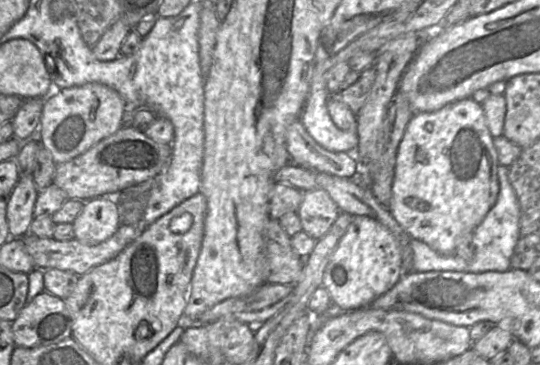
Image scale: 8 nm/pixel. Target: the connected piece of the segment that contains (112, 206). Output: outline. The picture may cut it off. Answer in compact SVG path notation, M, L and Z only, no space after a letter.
M104 197L91 199L72 222L75 239L94 245L110 238L121 225L117 204Z

